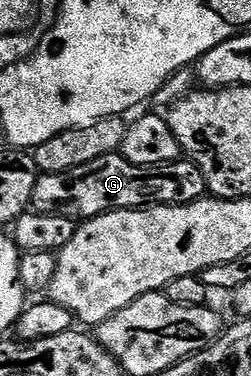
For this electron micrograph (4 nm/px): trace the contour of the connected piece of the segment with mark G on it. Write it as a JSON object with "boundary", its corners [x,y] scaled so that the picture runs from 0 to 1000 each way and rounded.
{"boundary":[[[442,407],[406,412],[406,423],[327,434],[327,444],[295,444],[295,455],[159,460],[135,487],[124,553],[147,566],[227,566],[331,593],[367,577],[398,577],[410,566],[450,566],[462,556],[566,556],[610,545],[753,545],[765,535],[801,532],[817,521],[825,497],[805,455],[789,455],[769,428],[721,423],[657,439],[538,439],[498,418],[482,418],[474,407]]]}

